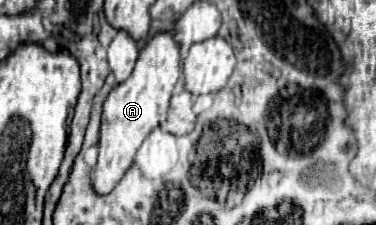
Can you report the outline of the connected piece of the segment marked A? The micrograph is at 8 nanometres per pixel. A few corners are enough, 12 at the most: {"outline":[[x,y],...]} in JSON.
{"outline":[[173,32],[153,36],[103,104],[97,196],[109,194],[169,108]]}

